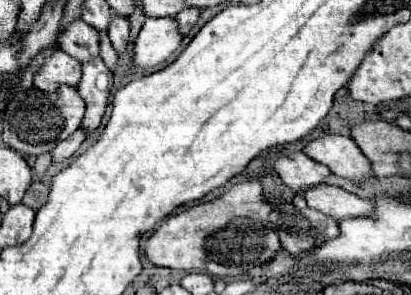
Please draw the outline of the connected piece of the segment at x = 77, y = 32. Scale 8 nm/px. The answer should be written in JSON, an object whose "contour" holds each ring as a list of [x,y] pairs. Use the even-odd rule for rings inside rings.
{"contour":[[[81,18],[73,20],[73,24],[69,24],[69,28],[59,34],[57,44],[63,52],[77,58],[79,62],[85,62],[99,54],[97,30],[89,28],[89,24],[85,24]]]}

